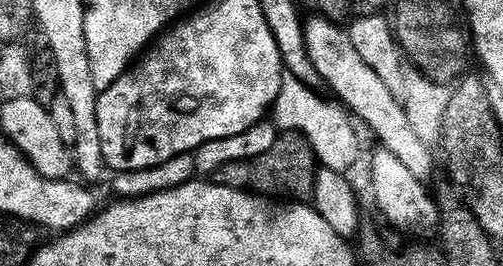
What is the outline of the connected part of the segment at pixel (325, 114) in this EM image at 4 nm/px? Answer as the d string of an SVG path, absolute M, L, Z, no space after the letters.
M285 77L276 97L276 105L270 111L271 117L281 131L303 134L304 139L312 146L317 163L323 169L348 172L360 154L360 142L356 139L355 128L352 127L353 119L343 105L319 98L308 86L309 83L302 79Z

